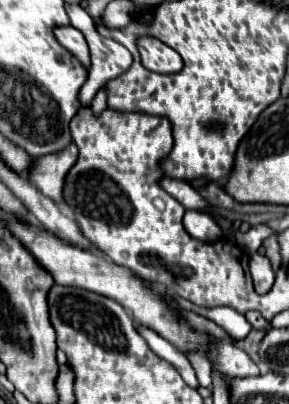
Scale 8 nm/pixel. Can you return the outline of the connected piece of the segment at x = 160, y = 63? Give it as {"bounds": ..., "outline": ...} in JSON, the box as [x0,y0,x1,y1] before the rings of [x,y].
{"bounds":[137,38,183,74],"outline":[[[139,38],[137,42],[139,46],[139,52],[141,52],[141,60],[143,60],[143,66],[151,72],[159,72],[159,74],[175,74],[177,70],[183,68],[183,60],[181,56],[165,46],[163,42],[159,40],[153,40],[153,38]]]}

